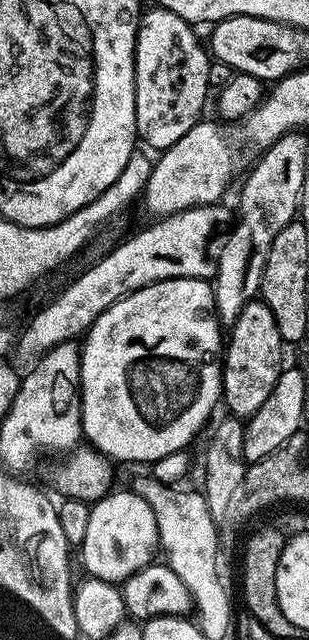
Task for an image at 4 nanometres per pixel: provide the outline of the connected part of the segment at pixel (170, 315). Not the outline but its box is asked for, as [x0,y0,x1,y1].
[79,278,225,466]

